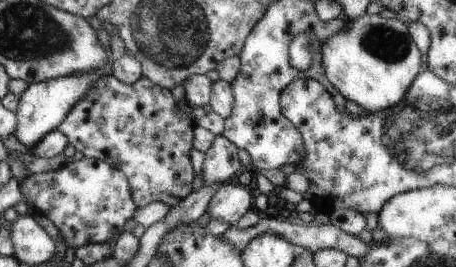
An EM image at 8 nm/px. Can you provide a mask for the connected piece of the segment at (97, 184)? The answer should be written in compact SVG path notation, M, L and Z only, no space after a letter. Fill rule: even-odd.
M82 158L64 163L55 170L29 174L20 181L20 192L34 213L51 219L68 248L87 244L105 244L115 240L123 225L133 217L135 204L126 174L110 162Z

